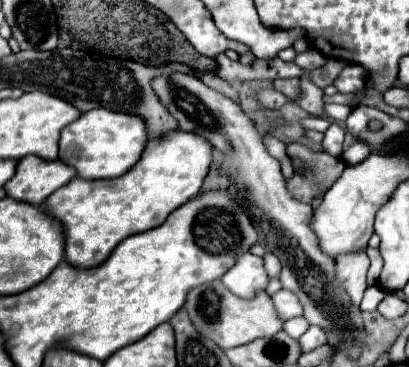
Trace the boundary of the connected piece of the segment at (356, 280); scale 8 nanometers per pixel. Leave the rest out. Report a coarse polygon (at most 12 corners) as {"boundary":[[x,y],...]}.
{"boundary":[[365,250],[337,258],[337,278],[359,306],[369,258]]}

